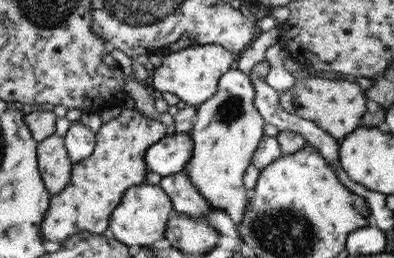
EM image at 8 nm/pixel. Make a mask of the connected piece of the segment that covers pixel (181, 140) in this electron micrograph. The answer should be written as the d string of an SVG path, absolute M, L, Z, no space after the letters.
M168 133L144 154L147 170L162 176L170 176L182 171L192 156L192 141L188 133Z

